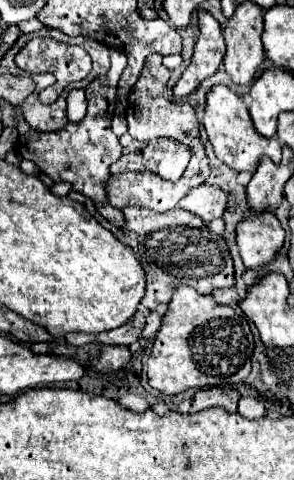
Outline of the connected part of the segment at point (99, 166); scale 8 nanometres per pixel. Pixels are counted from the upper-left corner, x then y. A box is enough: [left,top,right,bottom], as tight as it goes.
[18,50,126,206]

